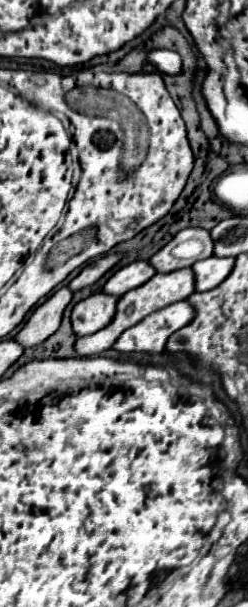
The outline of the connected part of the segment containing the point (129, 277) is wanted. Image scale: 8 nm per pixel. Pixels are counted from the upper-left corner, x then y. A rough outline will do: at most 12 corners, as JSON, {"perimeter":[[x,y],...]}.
{"perimeter":[[149,261],[121,267],[103,287],[109,295],[147,283],[155,275]]}

